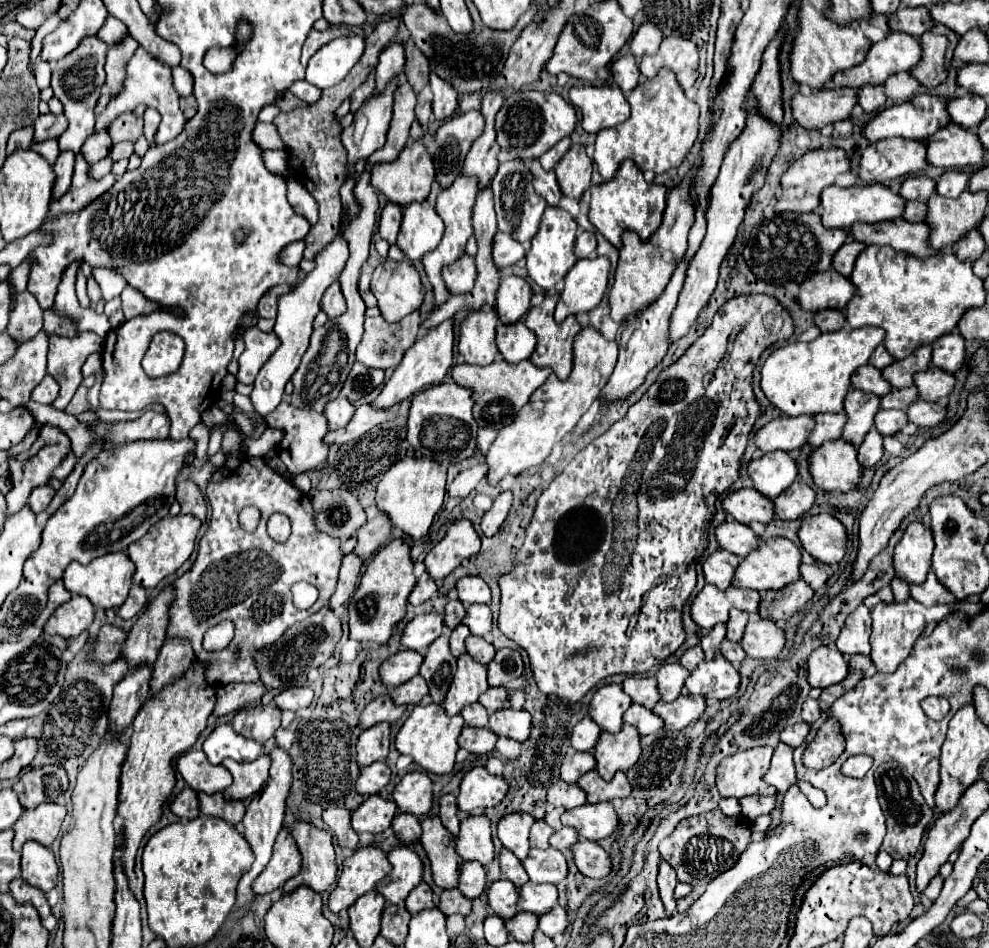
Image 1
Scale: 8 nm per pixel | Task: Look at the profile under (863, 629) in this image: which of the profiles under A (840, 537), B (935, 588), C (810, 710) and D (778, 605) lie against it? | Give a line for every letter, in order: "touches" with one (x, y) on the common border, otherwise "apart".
A: apart
B: apart
C: apart
D: apart

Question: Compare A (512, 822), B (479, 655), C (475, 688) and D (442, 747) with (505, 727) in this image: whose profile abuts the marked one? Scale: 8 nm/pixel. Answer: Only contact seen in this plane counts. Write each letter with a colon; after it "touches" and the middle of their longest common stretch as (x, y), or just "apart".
A: apart
B: apart
C: apart
D: apart

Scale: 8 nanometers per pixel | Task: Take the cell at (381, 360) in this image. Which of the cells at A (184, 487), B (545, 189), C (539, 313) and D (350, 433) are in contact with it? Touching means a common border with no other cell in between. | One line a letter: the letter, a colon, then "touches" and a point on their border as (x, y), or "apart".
A: apart
B: apart
C: apart
D: apart

